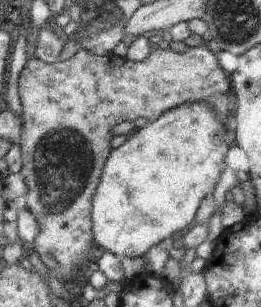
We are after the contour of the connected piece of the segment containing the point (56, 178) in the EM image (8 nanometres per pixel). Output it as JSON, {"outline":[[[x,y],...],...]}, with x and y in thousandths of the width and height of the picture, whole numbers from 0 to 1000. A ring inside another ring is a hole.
{"outline":[[[770,147],[724,153],[697,173],[594,153],[575,186],[536,205],[498,199],[487,186],[452,186],[433,169],[375,186],[322,156],[299,163],[264,195],[199,208],[123,186],[103,195],[65,257],[65,293],[92,401],[77,463],[88,498],[80,567],[115,609],[100,664],[153,736],[153,759],[119,808],[142,821],[153,850],[199,899],[264,912],[295,896],[291,863],[337,844],[352,798],[368,795],[356,759],[356,648],[383,596],[383,570],[429,492],[421,456],[437,407],[536,381],[586,397],[690,342],[766,329],[812,342],[828,381],[866,404],[893,277],[881,244],[851,225],[831,176],[820,179],[805,160]]]}

